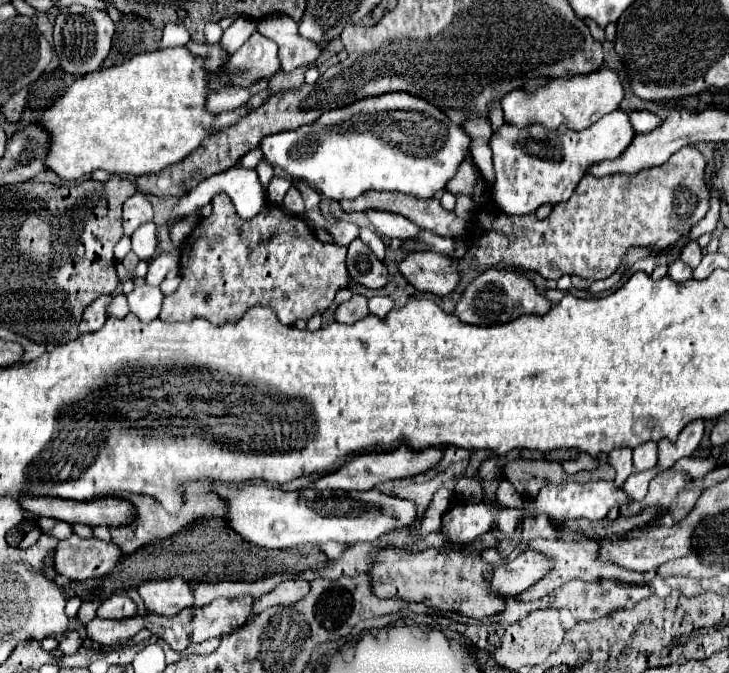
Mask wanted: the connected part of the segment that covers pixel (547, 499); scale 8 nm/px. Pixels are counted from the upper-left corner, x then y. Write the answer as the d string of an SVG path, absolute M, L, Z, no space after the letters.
M591 481L591 483L561 483L561 485L545 485L535 501L529 501L531 513L545 513L555 521L565 519L605 519L611 507L621 507L627 503L625 491L619 491L611 481Z

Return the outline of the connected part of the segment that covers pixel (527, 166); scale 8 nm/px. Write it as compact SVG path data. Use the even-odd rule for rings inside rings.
M617 109L615 113L607 113L589 129L571 131L567 127L559 127L555 131L545 129L543 125L529 125L525 129L517 129L515 125L503 123L499 131L495 131L489 139L489 147L493 151L493 167L495 167L495 187L493 199L501 211L509 215L527 215L533 213L541 205L557 205L569 201L577 183L585 175L587 167L599 161L611 161L627 149L633 139L633 129L629 125L629 117L625 111ZM535 139L545 143L553 155L535 157L525 149L525 141Z

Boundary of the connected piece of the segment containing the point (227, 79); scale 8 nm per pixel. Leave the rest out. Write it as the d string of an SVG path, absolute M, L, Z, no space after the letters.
M253 33L239 51L229 55L219 71L209 73L209 93L223 87L251 87L261 79L271 79L279 69L277 43L261 33Z

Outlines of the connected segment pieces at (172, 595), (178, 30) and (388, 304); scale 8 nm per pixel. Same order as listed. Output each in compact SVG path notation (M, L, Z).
M181 577L163 579L163 581L145 581L139 587L139 595L145 601L145 607L155 615L173 617L181 609L193 605L193 585Z
M167 25L163 29L163 39L159 43L159 49L165 49L165 47L179 47L179 45L185 45L189 41L189 33L183 25Z
M373 297L369 299L369 309L373 315L385 319L395 309L395 301L391 297Z

